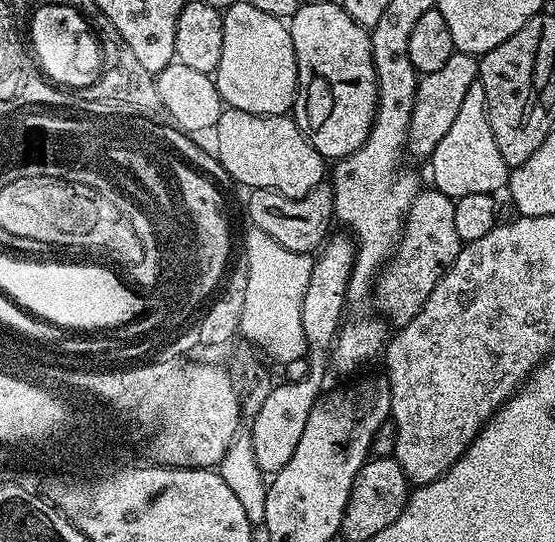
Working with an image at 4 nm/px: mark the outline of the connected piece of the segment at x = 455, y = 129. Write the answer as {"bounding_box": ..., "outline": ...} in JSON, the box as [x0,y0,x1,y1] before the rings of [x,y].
{"bounding_box":[428,81,511,201],"outline":[[[475,81],[470,86],[452,126],[428,156],[428,163],[434,174],[433,190],[455,201],[471,193],[494,195],[507,186],[511,168],[507,167],[504,157],[500,157],[500,149],[496,149],[496,137],[492,137],[492,125],[488,121],[488,97],[484,97],[482,83]]]}

